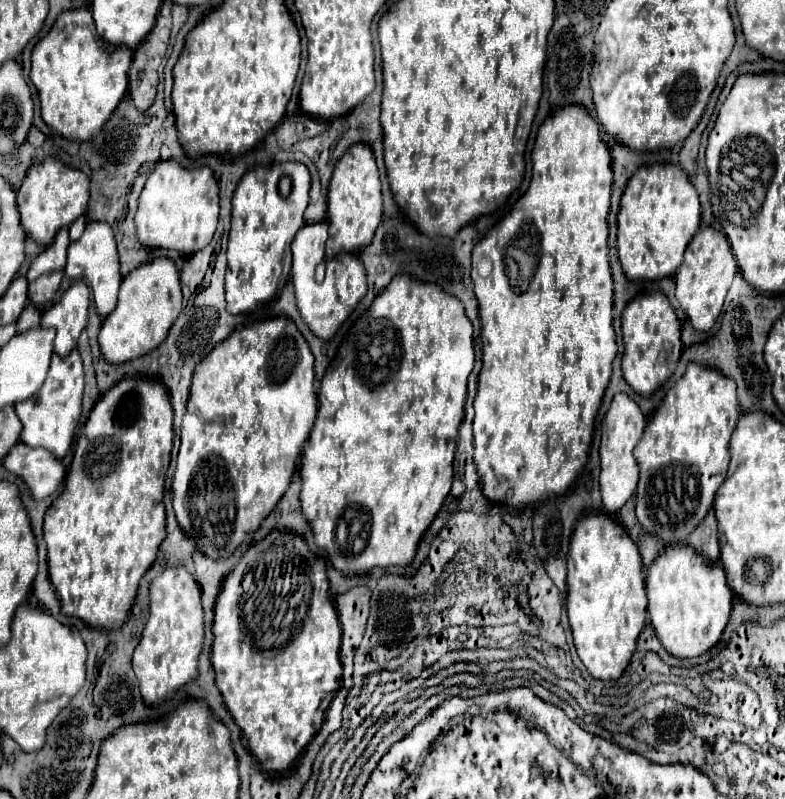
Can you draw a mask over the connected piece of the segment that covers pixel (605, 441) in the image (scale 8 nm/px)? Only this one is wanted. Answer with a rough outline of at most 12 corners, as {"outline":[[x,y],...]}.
{"outline":[[614,395],[602,421],[600,491],[616,513],[636,493],[640,407]]}

